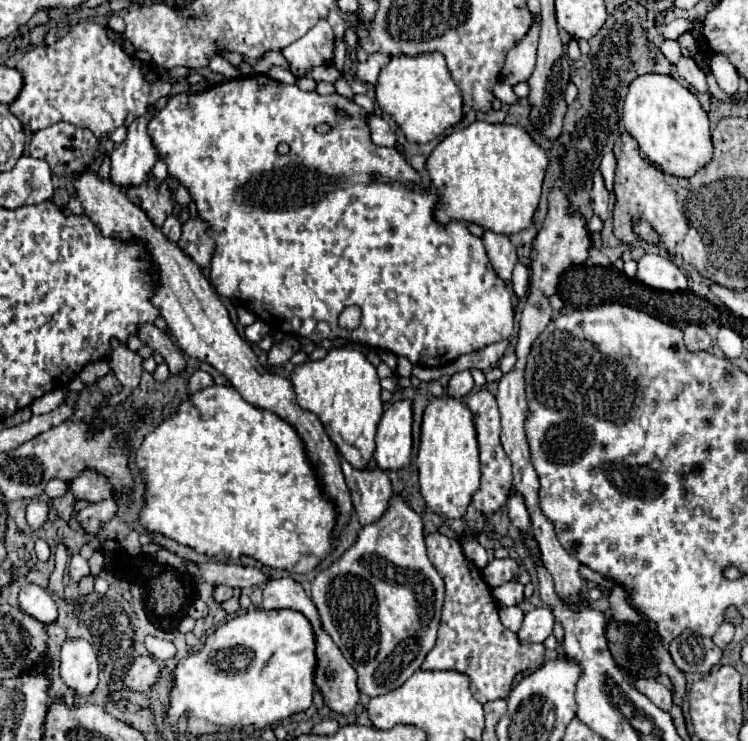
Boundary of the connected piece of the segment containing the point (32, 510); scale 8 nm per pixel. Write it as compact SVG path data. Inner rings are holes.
M34 499L28 505L28 509L26 509L26 521L28 521L28 525L30 525L32 531L40 529L48 521L48 509L50 509L48 503L42 501L42 499Z

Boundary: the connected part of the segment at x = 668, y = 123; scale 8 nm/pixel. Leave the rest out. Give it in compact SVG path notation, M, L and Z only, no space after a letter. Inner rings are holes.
M638 75L628 87L622 119L626 131L638 141L640 153L668 175L694 175L700 167L704 167L704 163L708 163L708 159L712 159L708 115L698 97L670 75Z

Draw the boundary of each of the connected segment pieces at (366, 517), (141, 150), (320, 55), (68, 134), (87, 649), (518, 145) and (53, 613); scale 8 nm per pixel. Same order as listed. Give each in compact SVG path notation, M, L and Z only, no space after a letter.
M340 459L340 463L346 475L346 483L352 491L352 501L360 525L378 521L388 511L388 503L394 495L388 475L380 469L354 469L344 459Z
M148 109L140 119L136 119L128 127L128 137L110 153L110 181L122 189L144 185L148 181L148 175L154 169L156 151L152 151L152 139L148 139L148 133L146 133L146 123L148 119L152 119L152 115L154 115L152 109Z
M326 19L318 21L304 37L290 43L280 51L290 65L290 71L300 77L312 67L320 67L332 61L334 33Z
M54 123L34 133L30 141L30 155L36 159L44 159L50 165L52 175L56 177L74 177L86 171L94 161L94 149L100 149L100 141L94 141L94 133L86 127L76 127L70 123Z
M68 639L60 653L60 675L76 695L90 695L98 685L98 657L84 639Z
M476 121L466 129L454 131L426 159L432 191L438 197L434 219L440 225L464 221L502 235L518 233L532 225L546 167L546 151L522 127Z
M24 585L18 593L18 603L24 613L38 619L40 623L56 623L58 611L48 589L38 585Z

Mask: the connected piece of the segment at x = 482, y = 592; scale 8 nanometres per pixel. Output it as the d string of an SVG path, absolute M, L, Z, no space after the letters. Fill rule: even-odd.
M442 533L426 535L428 557L440 577L444 579L444 607L438 627L434 649L426 655L422 669L458 671L470 679L470 691L480 703L508 697L514 677L524 671L534 671L544 663L542 643L522 643L516 633L506 629L498 617L498 603L492 597L490 585L484 581L482 571L468 561L462 545L454 537Z

